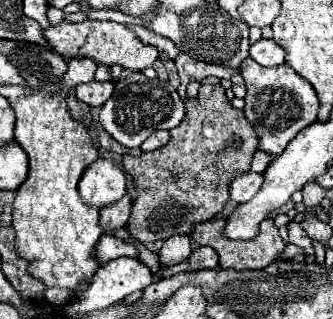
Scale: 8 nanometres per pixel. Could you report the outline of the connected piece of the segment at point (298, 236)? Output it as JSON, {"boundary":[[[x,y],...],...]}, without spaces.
{"boundary":[[[289,223],[289,243],[301,247],[305,251],[305,255],[313,255],[315,249],[313,249],[313,241],[307,237],[305,229],[299,225],[299,223]]]}

